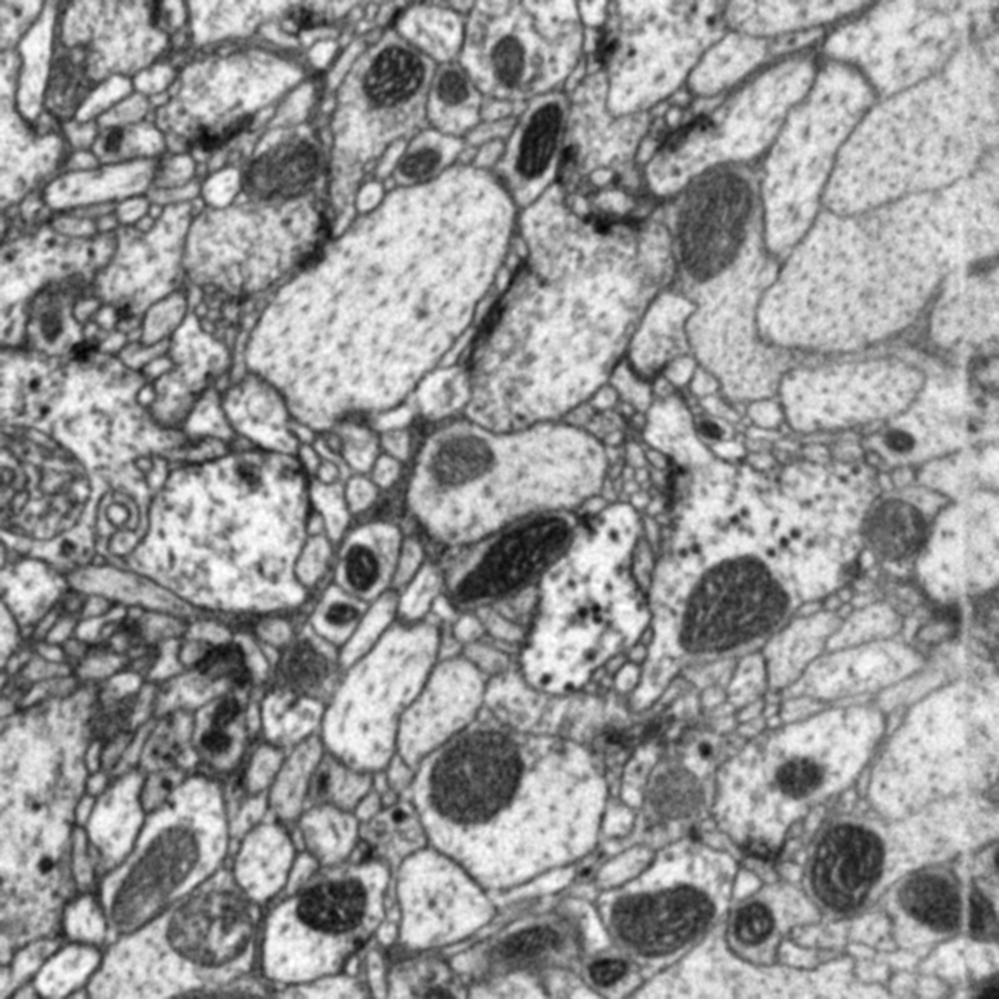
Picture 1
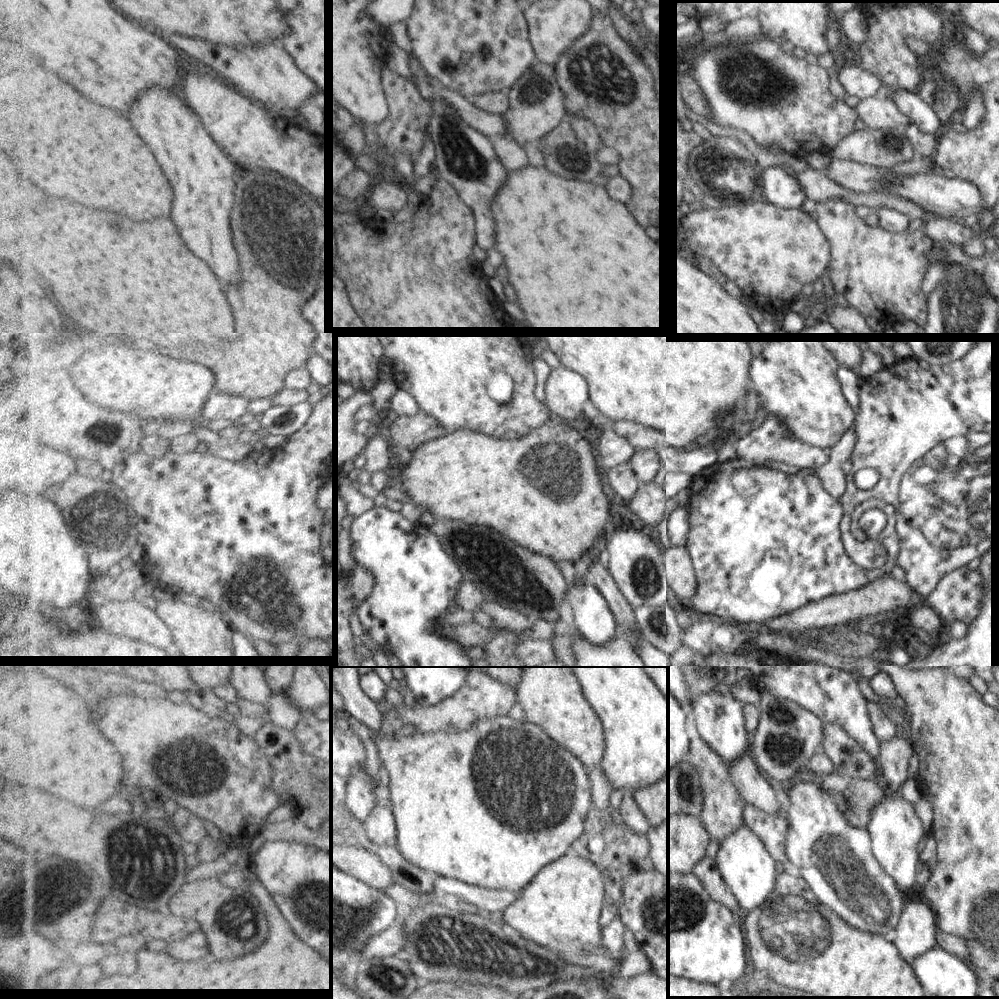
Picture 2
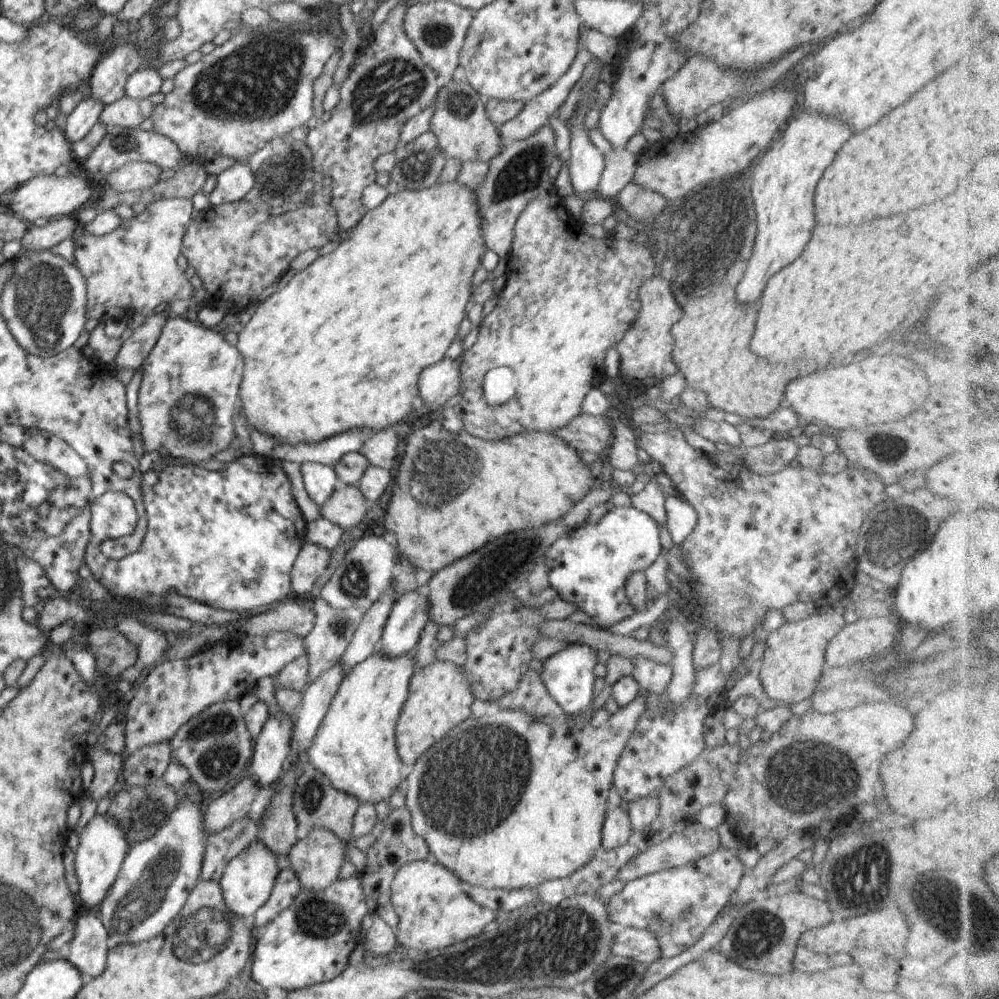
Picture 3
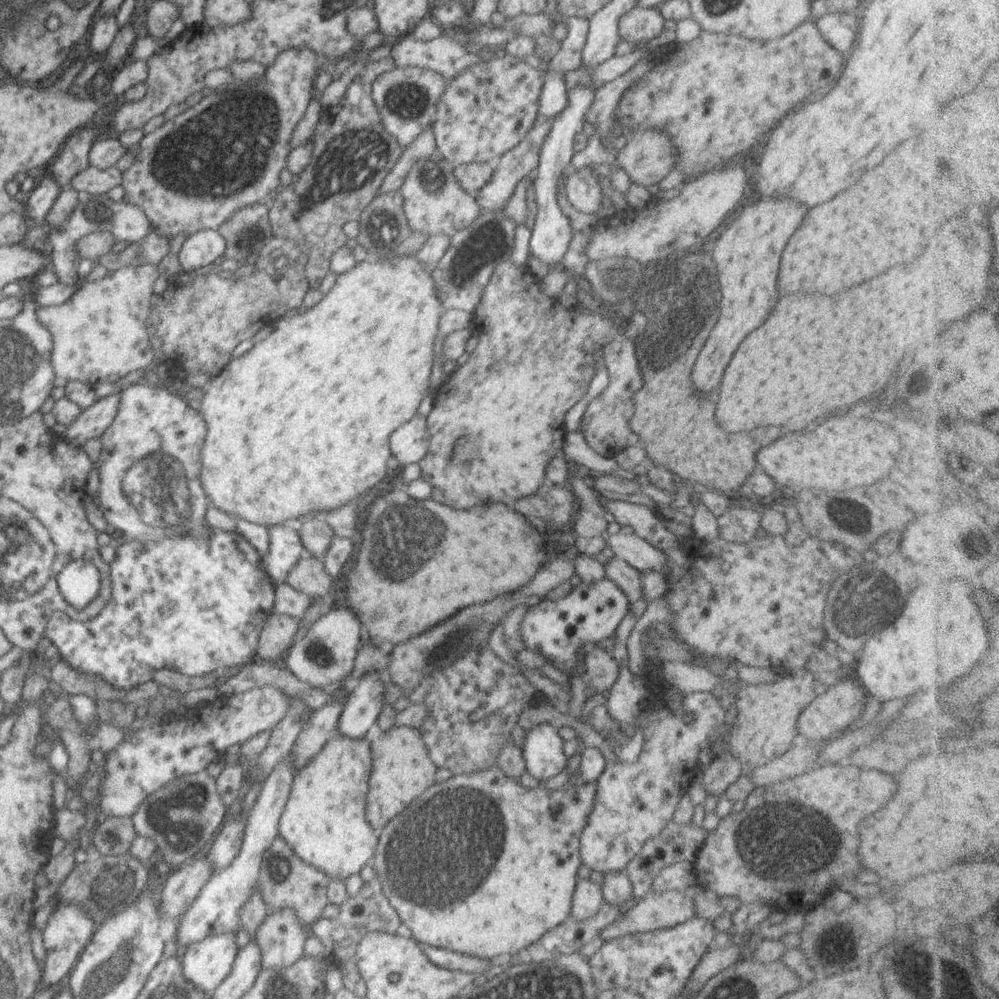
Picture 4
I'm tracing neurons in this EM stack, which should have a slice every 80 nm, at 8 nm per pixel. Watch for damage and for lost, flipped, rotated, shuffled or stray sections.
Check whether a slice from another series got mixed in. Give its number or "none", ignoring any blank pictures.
none

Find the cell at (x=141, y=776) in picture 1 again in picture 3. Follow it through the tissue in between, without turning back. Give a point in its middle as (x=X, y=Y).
(x=104, y=845)

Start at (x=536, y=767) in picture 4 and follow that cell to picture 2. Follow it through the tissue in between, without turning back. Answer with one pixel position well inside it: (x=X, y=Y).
(x=414, y=580)

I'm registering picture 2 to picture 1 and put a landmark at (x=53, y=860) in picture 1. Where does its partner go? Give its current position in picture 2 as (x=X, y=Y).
(x=949, y=857)

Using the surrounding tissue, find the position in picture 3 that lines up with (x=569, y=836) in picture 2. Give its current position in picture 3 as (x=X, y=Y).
(x=428, y=834)

